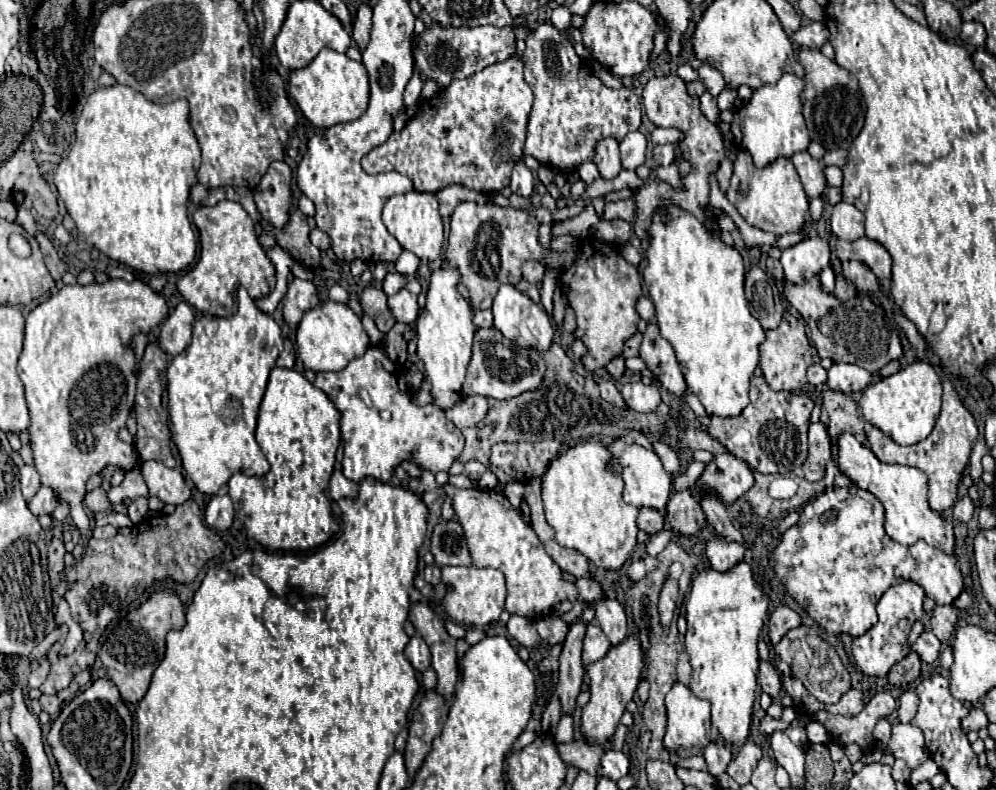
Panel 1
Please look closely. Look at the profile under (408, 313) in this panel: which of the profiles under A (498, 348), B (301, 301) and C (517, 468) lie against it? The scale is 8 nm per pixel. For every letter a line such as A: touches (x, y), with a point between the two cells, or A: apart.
A: apart
B: apart
C: apart

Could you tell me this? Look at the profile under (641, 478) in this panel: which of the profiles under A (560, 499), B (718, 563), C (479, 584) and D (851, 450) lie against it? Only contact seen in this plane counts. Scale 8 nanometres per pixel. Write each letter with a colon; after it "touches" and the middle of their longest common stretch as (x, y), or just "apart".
A: touches (623, 479)
B: apart
C: apart
D: apart

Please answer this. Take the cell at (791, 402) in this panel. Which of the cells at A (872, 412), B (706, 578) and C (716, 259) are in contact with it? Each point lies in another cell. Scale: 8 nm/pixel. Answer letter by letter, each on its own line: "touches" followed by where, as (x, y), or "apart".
A: apart
B: apart
C: touches (744, 408)

